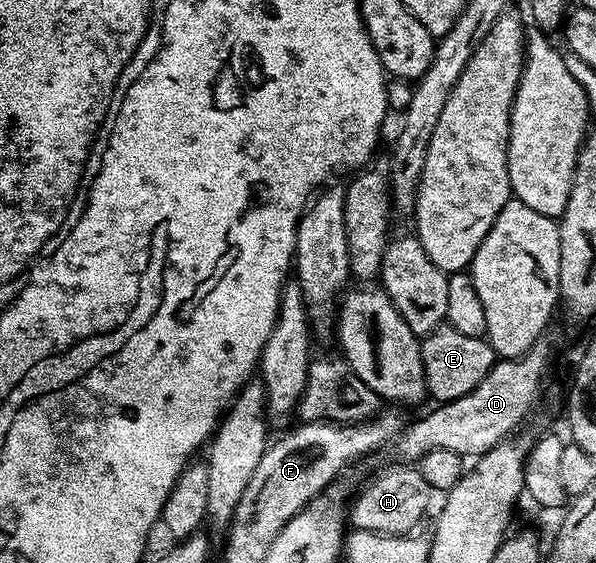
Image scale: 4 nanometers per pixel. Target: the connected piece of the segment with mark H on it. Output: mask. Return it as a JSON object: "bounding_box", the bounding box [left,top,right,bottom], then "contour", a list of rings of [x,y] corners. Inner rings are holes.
{"bounding_box":[349,465,434,535],"contour":[[[387,465],[379,469],[363,485],[352,507],[349,521],[356,529],[372,529],[375,533],[407,535],[426,513],[434,490],[418,468],[407,465]]]}

